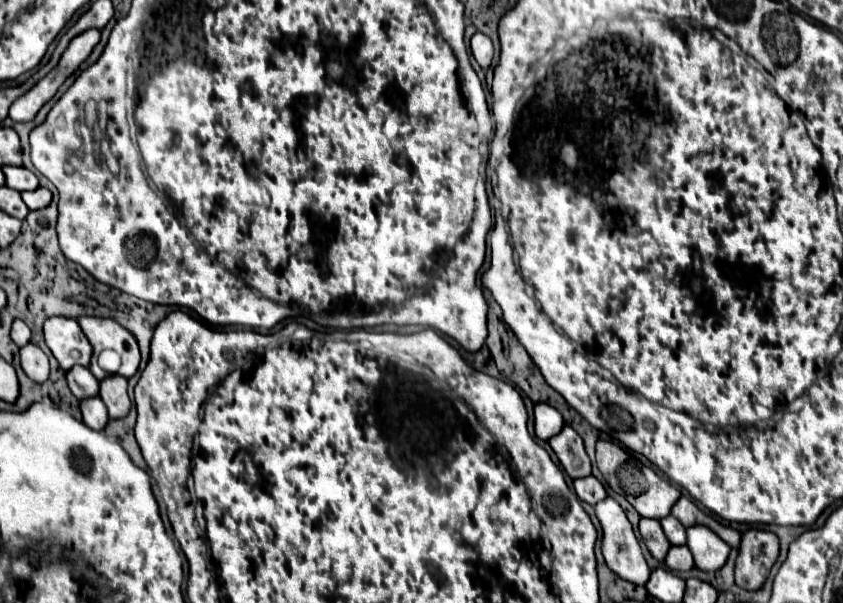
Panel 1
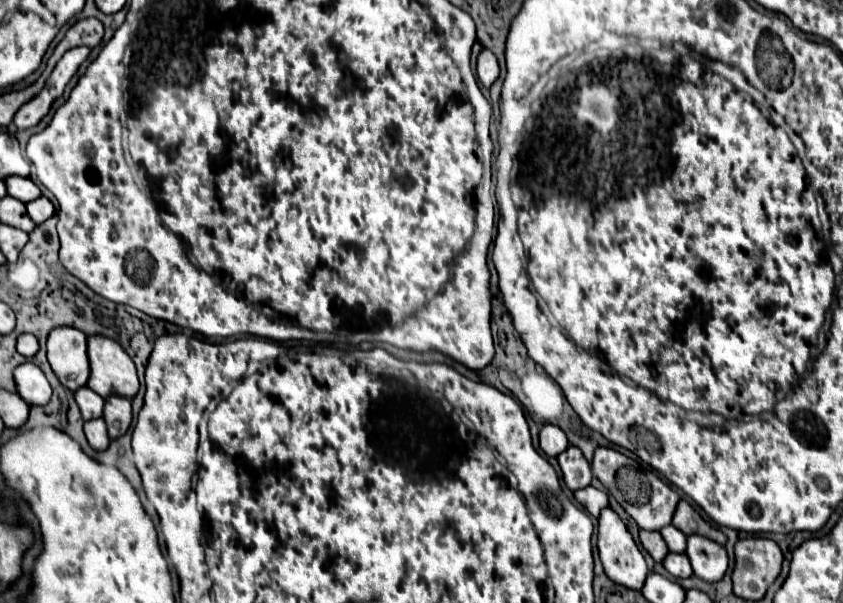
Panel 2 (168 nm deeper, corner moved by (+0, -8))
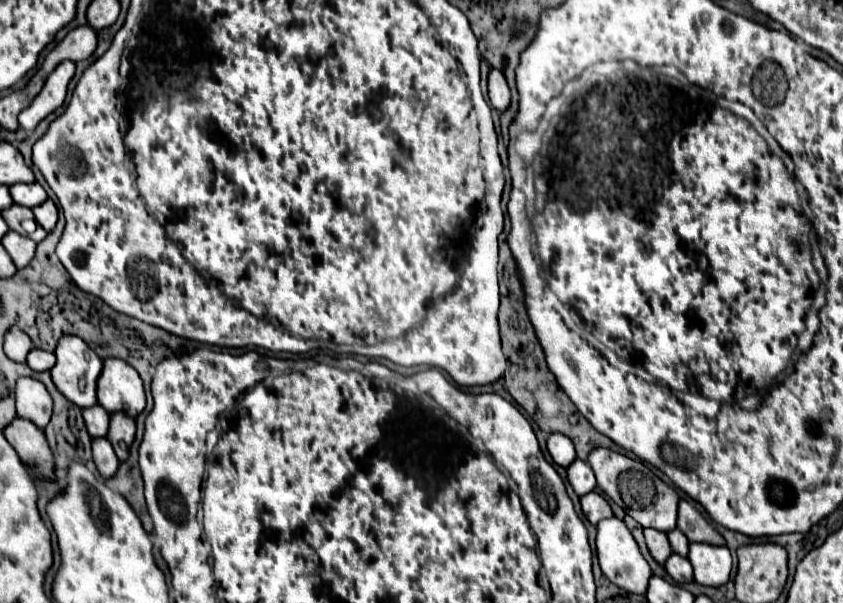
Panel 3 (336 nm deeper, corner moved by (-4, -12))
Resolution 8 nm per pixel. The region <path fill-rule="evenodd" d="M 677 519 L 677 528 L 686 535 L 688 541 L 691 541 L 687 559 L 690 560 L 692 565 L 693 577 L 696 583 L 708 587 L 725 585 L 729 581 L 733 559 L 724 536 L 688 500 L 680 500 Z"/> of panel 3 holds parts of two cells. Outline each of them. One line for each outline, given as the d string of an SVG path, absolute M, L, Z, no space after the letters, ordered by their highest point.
M680 500L677 519L677 528L686 535L688 541L727 546L724 536L688 500Z
M690 542L687 559L690 560L697 584L721 587L729 581L733 559L728 549L728 546Z

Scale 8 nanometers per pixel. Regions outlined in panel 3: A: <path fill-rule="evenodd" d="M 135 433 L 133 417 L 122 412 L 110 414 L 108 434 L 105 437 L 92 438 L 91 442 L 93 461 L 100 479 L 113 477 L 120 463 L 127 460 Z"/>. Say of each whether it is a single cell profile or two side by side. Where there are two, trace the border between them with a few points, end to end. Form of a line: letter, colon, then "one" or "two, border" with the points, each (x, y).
A: two, border (105, 435), (112, 448), (121, 461)

